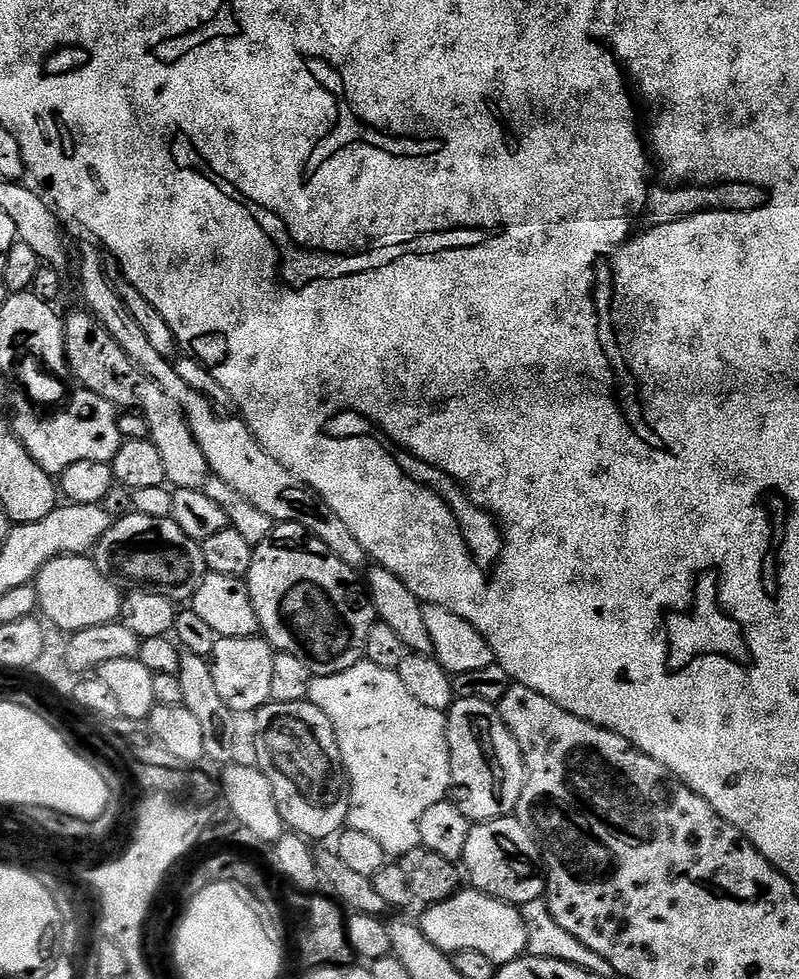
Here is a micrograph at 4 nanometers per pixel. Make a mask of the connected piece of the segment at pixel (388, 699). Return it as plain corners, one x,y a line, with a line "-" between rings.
366,658
338,674
313,676
308,699
330,718
330,726
334,726
340,762
344,765
352,798
347,827
377,840
378,846
392,858
421,847
418,822
422,822
422,814
426,814
430,806
442,802
452,787
447,715
422,706
422,702
406,690
397,669
383,668

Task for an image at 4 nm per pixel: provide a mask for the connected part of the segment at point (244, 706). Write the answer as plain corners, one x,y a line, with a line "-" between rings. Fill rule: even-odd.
263,635
255,636
222,636
219,637
212,651
210,663
214,682
218,686
218,698
226,702
233,714
248,712
254,714
262,705
272,699
270,685
272,682
272,667
276,652

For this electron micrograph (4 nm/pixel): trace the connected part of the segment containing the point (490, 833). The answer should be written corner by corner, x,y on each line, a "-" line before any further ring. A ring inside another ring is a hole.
515,815
473,823
466,838
462,868
477,892
505,900
507,904
519,906
539,900
548,887
548,873
544,871
540,848

